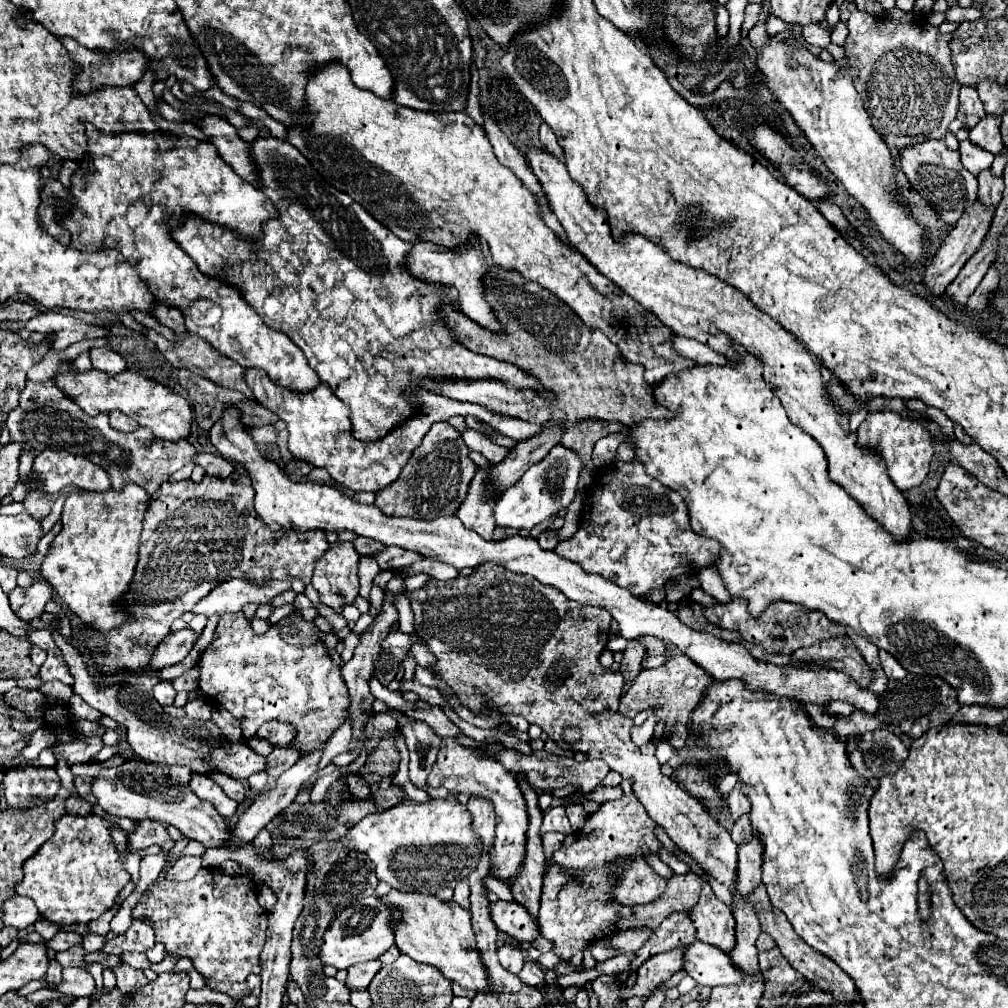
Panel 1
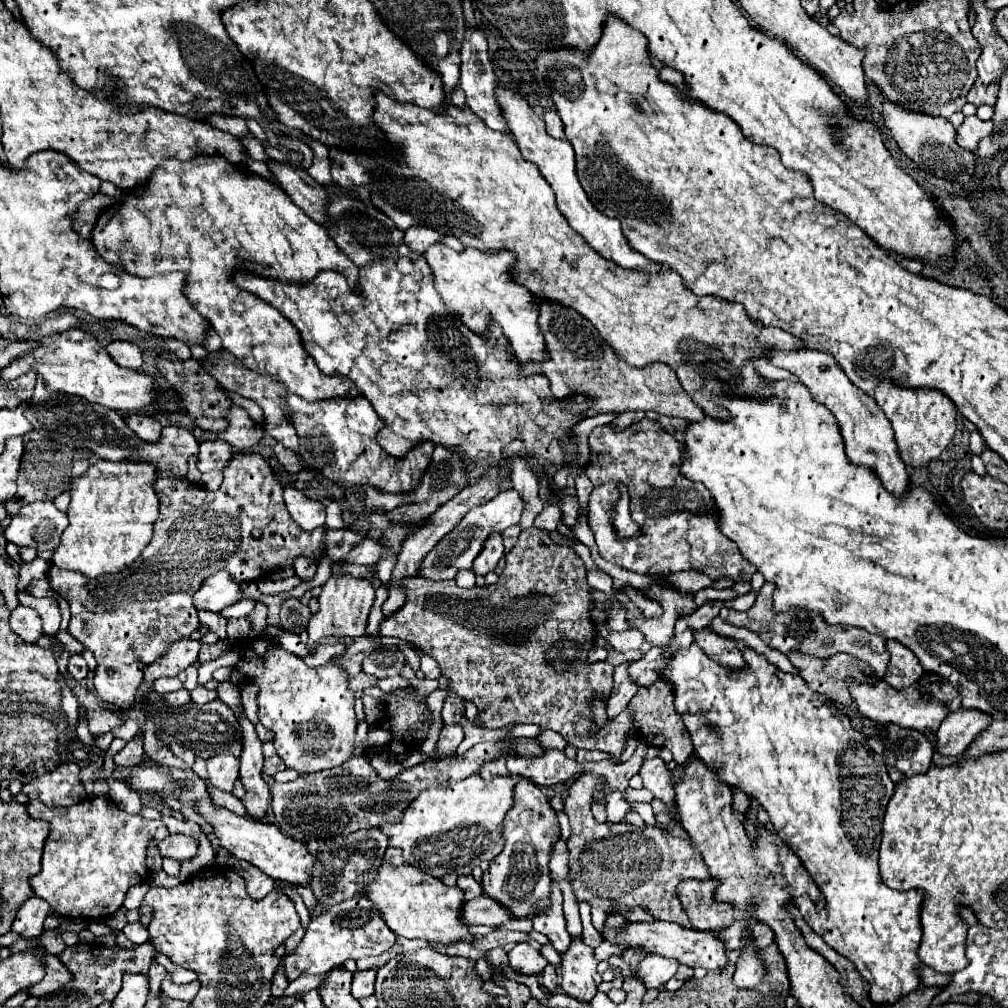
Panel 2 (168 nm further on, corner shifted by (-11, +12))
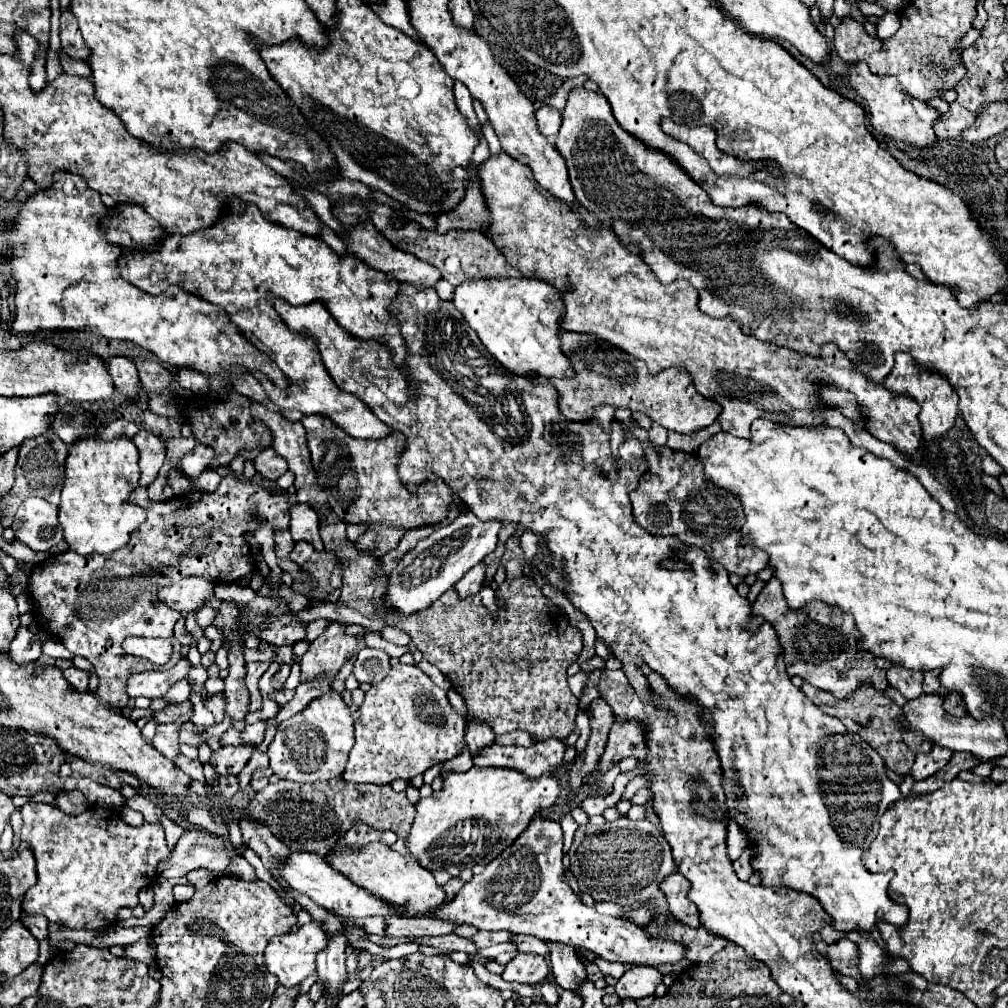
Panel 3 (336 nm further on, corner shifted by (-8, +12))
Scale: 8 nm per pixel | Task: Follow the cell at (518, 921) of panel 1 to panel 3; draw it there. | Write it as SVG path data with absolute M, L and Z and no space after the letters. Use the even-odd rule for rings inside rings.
M388 917L386 935L388 937L420 937L420 935L448 935L456 929L450 921L430 919L430 917Z

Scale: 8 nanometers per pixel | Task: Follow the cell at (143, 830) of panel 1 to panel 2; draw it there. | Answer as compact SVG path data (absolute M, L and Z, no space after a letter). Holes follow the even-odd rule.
M173 833L161 841L161 857L171 857L179 863L185 859L191 859L195 855L195 851L197 851L197 841L189 835Z

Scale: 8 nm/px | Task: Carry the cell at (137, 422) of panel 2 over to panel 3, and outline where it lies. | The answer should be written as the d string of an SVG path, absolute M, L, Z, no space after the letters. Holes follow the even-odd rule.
M140 429L138 435L132 439L134 445L138 447L138 453L140 453L140 485L148 487L156 477L158 477L158 471L166 459L164 455L164 449L162 449L162 441L160 437L152 435L150 431L146 429Z

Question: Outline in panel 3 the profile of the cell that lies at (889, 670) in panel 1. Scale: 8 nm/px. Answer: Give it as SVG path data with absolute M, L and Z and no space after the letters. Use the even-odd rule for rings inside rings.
M876 659L876 665L880 669L886 669L888 683L896 687L908 701L922 695L922 673L920 671L904 669L898 661L888 661L888 659Z

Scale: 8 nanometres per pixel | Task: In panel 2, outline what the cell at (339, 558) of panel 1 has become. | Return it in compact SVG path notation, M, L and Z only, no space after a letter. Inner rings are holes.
M331 575L327 579L327 583L323 585L323 593L319 597L321 607L307 625L307 633L309 633L307 645L309 645L311 653L317 649L321 637L329 637L329 635L359 637L359 635L363 635L373 601L375 601L375 589L369 579L357 579L353 575Z

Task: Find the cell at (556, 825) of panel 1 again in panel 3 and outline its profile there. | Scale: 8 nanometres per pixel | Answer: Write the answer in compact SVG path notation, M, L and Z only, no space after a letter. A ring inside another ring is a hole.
M634 965L616 983L616 995L620 999L642 999L654 995L654 989L662 983L662 973L648 965Z

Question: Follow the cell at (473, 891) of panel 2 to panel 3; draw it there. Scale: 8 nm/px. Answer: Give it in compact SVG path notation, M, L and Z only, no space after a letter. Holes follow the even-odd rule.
M452 877L448 883L444 883L442 887L444 887L444 893L446 893L446 901L452 901L456 897L456 893L462 889L462 885L464 885L464 881L460 881L458 877Z

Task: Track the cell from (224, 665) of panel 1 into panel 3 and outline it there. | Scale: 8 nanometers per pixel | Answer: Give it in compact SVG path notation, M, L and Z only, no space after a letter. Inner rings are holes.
M334 689L328 691L324 697L312 701L302 713L280 723L268 749L270 769L280 779L290 779L298 783L328 781L340 777L348 763L348 753L354 745L352 723L354 719L340 693L336 693Z

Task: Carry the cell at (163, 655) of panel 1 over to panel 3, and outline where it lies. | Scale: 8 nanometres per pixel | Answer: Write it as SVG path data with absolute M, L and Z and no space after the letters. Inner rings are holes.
M180 659L172 669L168 669L166 673L156 673L156 671L142 671L138 675L132 675L126 683L126 693L128 697L136 699L136 697L148 697L148 699L156 699L156 697L164 697L166 691L180 679L186 679L190 669L188 659Z

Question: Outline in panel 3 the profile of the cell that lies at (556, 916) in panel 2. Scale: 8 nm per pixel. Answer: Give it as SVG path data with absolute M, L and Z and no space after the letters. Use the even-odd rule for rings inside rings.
M548 943L548 949L550 949L550 965L556 983L562 989L580 995L578 983L582 983L582 979L586 977L586 969L582 961L576 957L574 949L564 943Z

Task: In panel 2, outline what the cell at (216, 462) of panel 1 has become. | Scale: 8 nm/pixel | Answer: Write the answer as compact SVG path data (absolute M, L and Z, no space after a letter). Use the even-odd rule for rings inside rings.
M215 439L215 441L201 441L201 451L199 451L199 471L207 473L207 471L221 471L227 467L227 463L233 457L233 447L223 441L223 439Z

